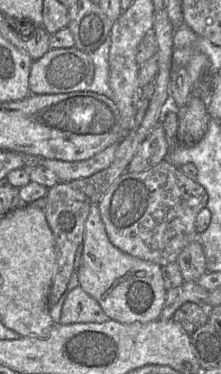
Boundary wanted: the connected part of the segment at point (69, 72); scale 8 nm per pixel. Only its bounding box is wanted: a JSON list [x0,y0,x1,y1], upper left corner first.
[28,38,114,101]

